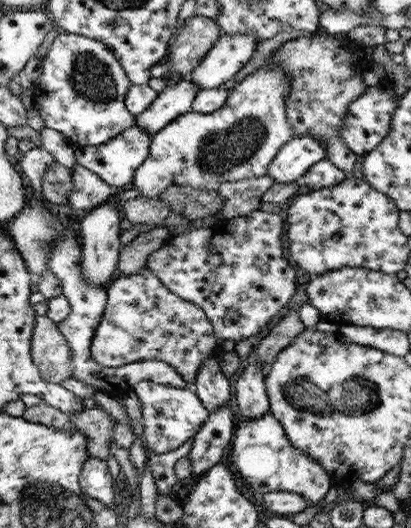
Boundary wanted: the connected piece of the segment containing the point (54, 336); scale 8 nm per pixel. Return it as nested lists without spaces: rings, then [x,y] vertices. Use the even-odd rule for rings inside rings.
[[[38,315],[34,325],[33,359],[46,382],[61,384],[72,377],[70,346],[47,315]]]

